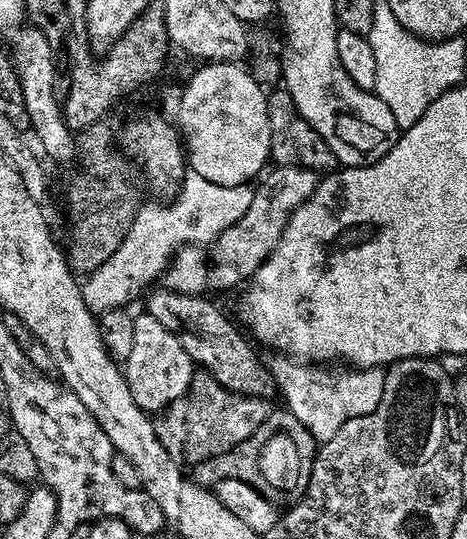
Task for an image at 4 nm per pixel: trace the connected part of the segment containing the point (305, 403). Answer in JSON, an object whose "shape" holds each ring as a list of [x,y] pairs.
{"shape":[[[274,357],[271,363],[268,363],[268,370],[276,391],[282,394],[285,410],[290,411],[312,433],[316,441],[325,441],[336,437],[336,432],[340,430],[340,425],[344,421],[352,421],[352,417],[364,417],[380,405],[380,397],[384,397],[384,381],[386,380],[386,371],[380,367],[363,367],[361,369],[342,369],[346,371],[329,371],[329,366],[315,365],[310,361],[295,361],[290,357]]]}

